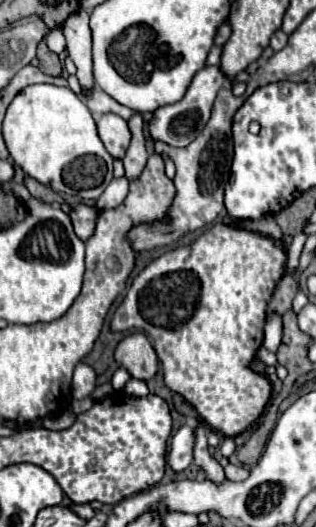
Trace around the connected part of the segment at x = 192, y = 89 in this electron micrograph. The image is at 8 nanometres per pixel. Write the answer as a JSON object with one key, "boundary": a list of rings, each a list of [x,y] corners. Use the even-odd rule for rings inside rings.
{"boundary":[[[206,66],[202,68],[190,82],[186,94],[182,100],[178,100],[176,104],[168,104],[168,106],[162,106],[158,108],[152,118],[148,120],[148,136],[154,140],[154,142],[164,142],[168,146],[174,146],[174,148],[186,148],[200,132],[202,128],[206,126],[208,118],[210,118],[210,110],[212,110],[212,102],[218,94],[218,90],[226,84],[226,78],[222,76],[220,68],[218,66]]]}

